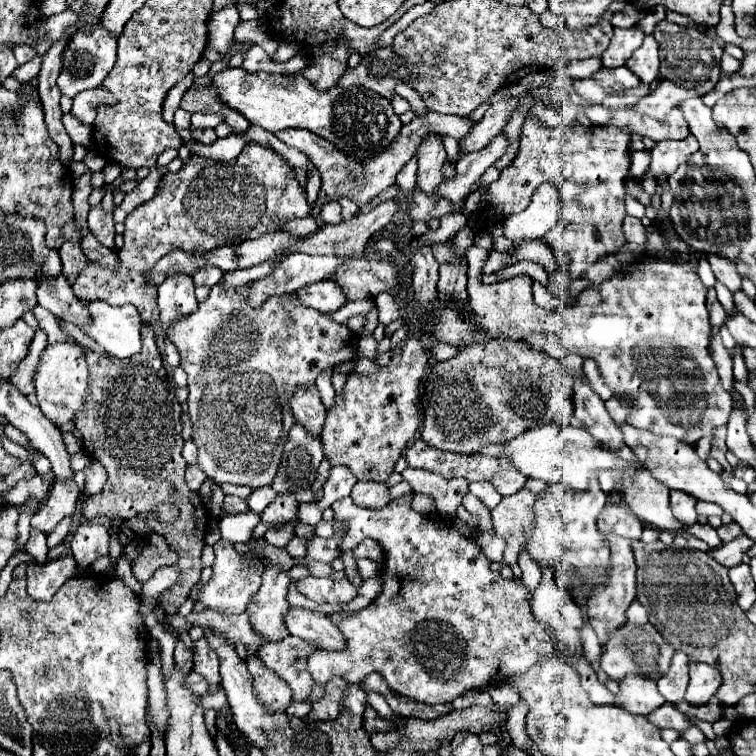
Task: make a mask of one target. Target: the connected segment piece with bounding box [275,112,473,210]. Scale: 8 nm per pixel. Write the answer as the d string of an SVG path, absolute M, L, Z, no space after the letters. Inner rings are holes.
M429 112L427 118L413 118L411 124L403 126L403 130L399 132L399 136L395 138L395 142L379 156L379 158L368 158L364 161L355 162L353 158L347 158L345 154L341 154L331 142L319 138L317 134L309 132L309 130L301 130L301 128L289 128L289 130L281 130L275 136L279 140L283 140L287 146L293 146L301 152L305 152L309 156L309 160L313 162L313 166L319 170L321 174L321 194L317 198L317 210L327 202L327 200L335 200L337 196L347 196L349 200L353 200L357 206L373 200L379 192L383 192L385 188L395 184L395 176L397 172L411 160L413 150L419 146L419 142L429 134L429 132L443 132L449 134L457 140L463 140L473 128L473 122L469 116L447 116L447 114L439 114L439 112Z

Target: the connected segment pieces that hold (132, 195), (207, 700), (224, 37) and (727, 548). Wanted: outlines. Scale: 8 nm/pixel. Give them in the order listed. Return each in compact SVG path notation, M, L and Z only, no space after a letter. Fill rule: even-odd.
M157 166L149 169L149 174L139 182L139 188L129 192L125 196L125 200L115 208L115 222L125 222L125 218L141 204L145 204L147 200L151 200L151 196L155 194L162 175L159 173Z
M219 688L215 694L203 694L199 700L203 702L203 708L221 710L223 706L227 706L227 694L225 694L223 688Z
M235 5L224 7L214 13L208 22L207 49L213 48L221 55L226 53L233 39L234 29L239 21L240 16Z
M741 532L735 540L731 540L731 542L727 542L727 544L721 544L719 548L713 548L713 550L711 550L711 556L713 556L717 562L721 562L723 566L731 568L731 566L741 564L743 554L745 554L753 544L755 544L755 542L753 542L745 532Z

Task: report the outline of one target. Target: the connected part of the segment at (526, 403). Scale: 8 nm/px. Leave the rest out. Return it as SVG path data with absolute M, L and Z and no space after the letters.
M507 338L467 344L451 360L431 364L429 374L425 378L421 406L423 406L421 440L425 440L429 446L437 450L459 454L477 454L489 444L509 442L519 434L543 424L569 426L569 420L573 416L571 382L561 372L559 362L545 352L533 350L523 340Z

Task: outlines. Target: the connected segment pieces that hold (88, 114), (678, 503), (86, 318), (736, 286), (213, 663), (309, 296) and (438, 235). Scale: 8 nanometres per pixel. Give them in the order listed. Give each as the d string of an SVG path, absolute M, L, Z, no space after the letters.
M97 86L97 88L93 88L89 92L81 92L73 98L71 114L77 116L81 122L91 126L93 120L95 120L95 110L99 106L113 106L115 100L117 98L109 90L105 90L103 86Z
M671 490L671 510L673 516L683 524L683 526L691 526L697 524L697 512L695 512L695 498L687 492L681 490Z
M63 274L59 276L39 276L37 278L37 302L53 312L57 318L71 322L79 328L85 328L91 322L89 310L71 290L71 284Z
M705 254L705 258L711 264L717 280L721 280L731 292L741 290L741 276L737 274L737 266L735 262L731 262L731 258L725 258L725 256L719 258L715 254Z
M203 636L201 640L193 642L193 670L203 674L207 678L209 684L219 684L219 658L215 654L215 650L209 648L207 636Z
M321 280L315 284L307 284L297 294L299 294L299 300L303 300L307 306L321 310L321 312L335 312L349 300L343 288L333 280Z
M449 212L447 216L441 218L441 226L437 230L429 232L429 242L437 244L437 242L445 242L447 238L451 238L457 230L467 226L467 216L463 212Z

